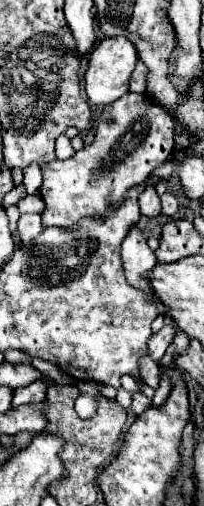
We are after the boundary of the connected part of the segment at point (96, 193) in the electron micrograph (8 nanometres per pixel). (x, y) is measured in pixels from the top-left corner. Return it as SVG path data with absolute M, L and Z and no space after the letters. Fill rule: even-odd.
M127 92L113 104L105 106L97 120L95 140L91 146L85 146L67 160L55 160L43 166L43 184L39 188L39 194L45 202L45 212L41 214L43 226L69 228L75 222L79 222L79 218L107 214L113 204L125 198L131 186L137 186L143 180L147 180L149 174L169 158L169 154L173 152L173 142L175 142L173 138L175 138L175 120L171 112L165 106L161 106L157 100L149 98L147 94Z

